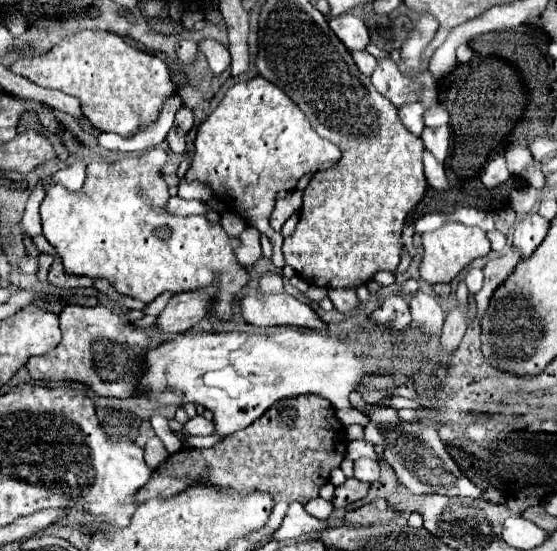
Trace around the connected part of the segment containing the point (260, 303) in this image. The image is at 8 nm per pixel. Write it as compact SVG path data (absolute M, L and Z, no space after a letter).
M252 290L240 300L240 308L244 320L258 328L274 324L292 324L292 326L306 326L320 330L326 328L326 324L308 304L300 302L288 292L262 294L260 290Z

